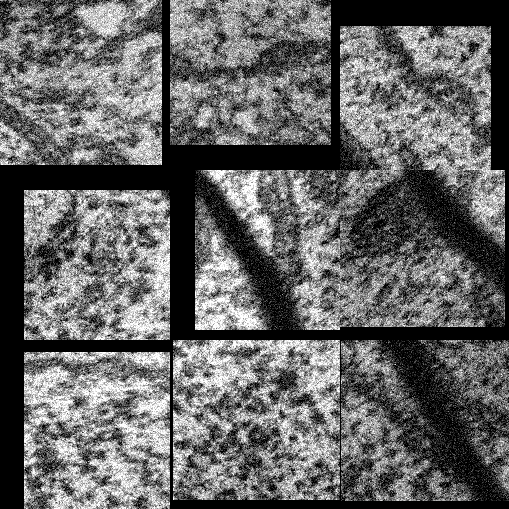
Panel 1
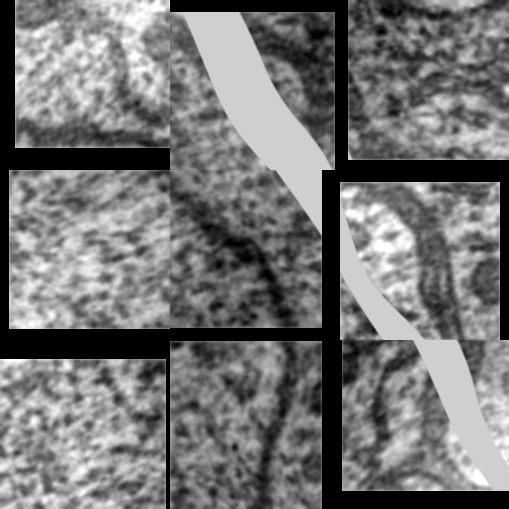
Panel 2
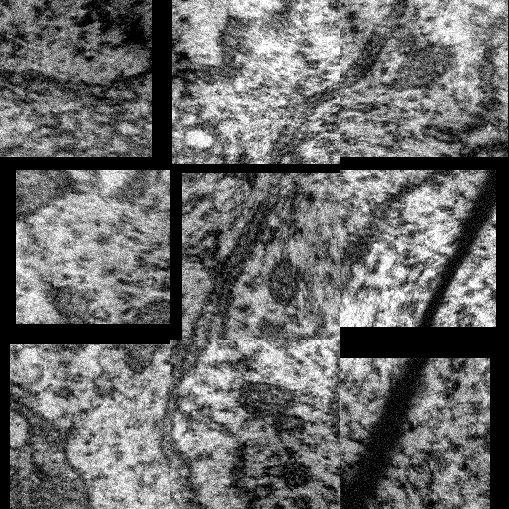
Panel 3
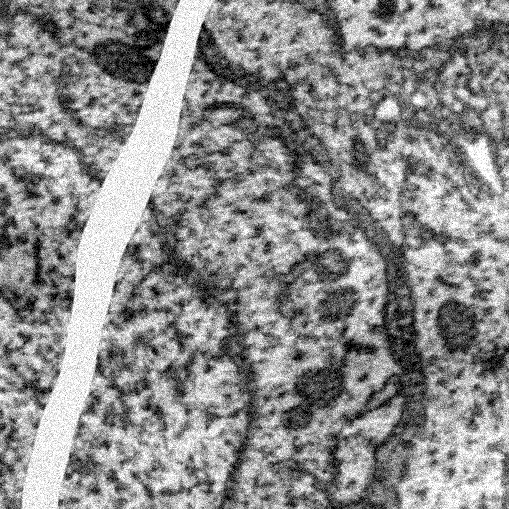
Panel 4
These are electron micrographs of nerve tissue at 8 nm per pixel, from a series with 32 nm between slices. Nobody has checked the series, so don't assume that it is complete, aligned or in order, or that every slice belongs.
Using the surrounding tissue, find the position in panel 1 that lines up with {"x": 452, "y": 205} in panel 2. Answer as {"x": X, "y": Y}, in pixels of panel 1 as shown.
{"x": 48, "y": 114}

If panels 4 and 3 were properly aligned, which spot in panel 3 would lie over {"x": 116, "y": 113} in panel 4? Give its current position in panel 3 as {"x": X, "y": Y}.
{"x": 430, "y": 118}

